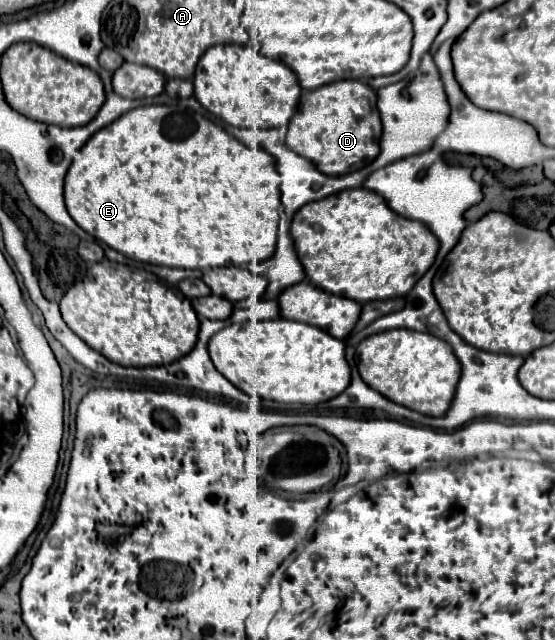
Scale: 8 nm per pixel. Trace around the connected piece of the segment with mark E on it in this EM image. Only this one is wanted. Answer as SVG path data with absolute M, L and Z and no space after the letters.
M146 105L146 107L136 107L124 117L116 119L112 125L106 125L98 133L90 137L90 141L80 149L76 159L72 161L68 175L66 175L66 185L64 185L64 197L66 197L66 209L70 217L90 235L96 239L104 241L112 249L128 255L130 259L144 261L144 263L154 263L154 265L164 265L164 267L178 267L184 269L207 270L210 268L234 265L237 267L252 267L250 269L254 275L256 265L262 263L264 259L272 257L276 249L278 238L278 225L280 219L284 217L281 202L281 177L276 170L276 163L272 161L272 155L264 153L260 147L248 147L242 141L234 139L230 133L226 133L222 127L212 123L210 119L194 113L192 109L178 107L178 105Z

